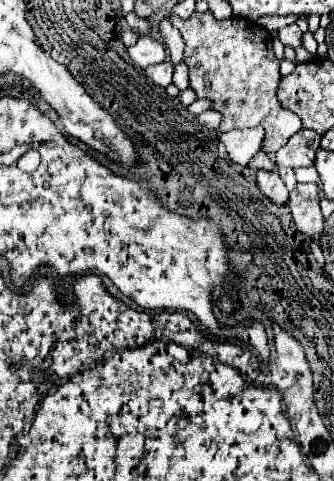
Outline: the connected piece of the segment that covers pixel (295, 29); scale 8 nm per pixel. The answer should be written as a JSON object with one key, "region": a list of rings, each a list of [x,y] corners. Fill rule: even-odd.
{"region":[[[291,24],[283,30],[277,32],[279,34],[279,40],[285,44],[285,46],[291,46],[291,48],[299,48],[301,46],[301,30],[297,24]]]}

